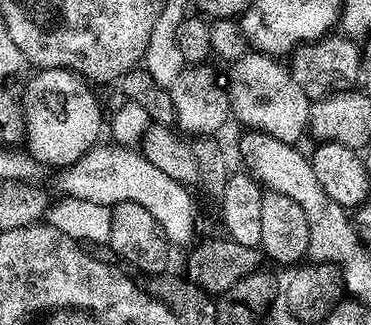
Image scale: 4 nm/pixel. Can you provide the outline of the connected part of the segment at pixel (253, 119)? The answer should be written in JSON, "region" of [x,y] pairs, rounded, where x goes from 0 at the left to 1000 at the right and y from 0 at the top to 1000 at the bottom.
{"region":[[[690,154],[663,157],[660,166],[623,197],[615,212],[617,326],[625,366],[663,397],[730,412],[752,425],[752,437],[784,446],[803,440],[811,415],[822,418],[833,391],[836,305],[795,252],[776,206],[755,182],[720,172]]]}

